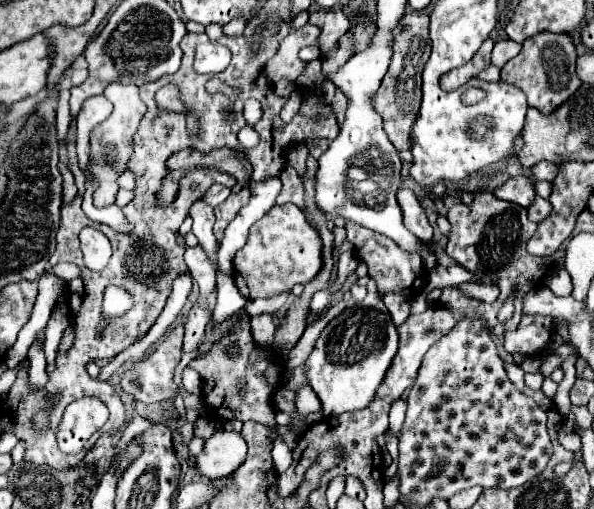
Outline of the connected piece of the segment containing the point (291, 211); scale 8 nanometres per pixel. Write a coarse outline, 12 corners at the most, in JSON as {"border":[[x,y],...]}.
{"border":[[274,205],[234,257],[246,299],[288,293],[322,267],[300,207]]}

